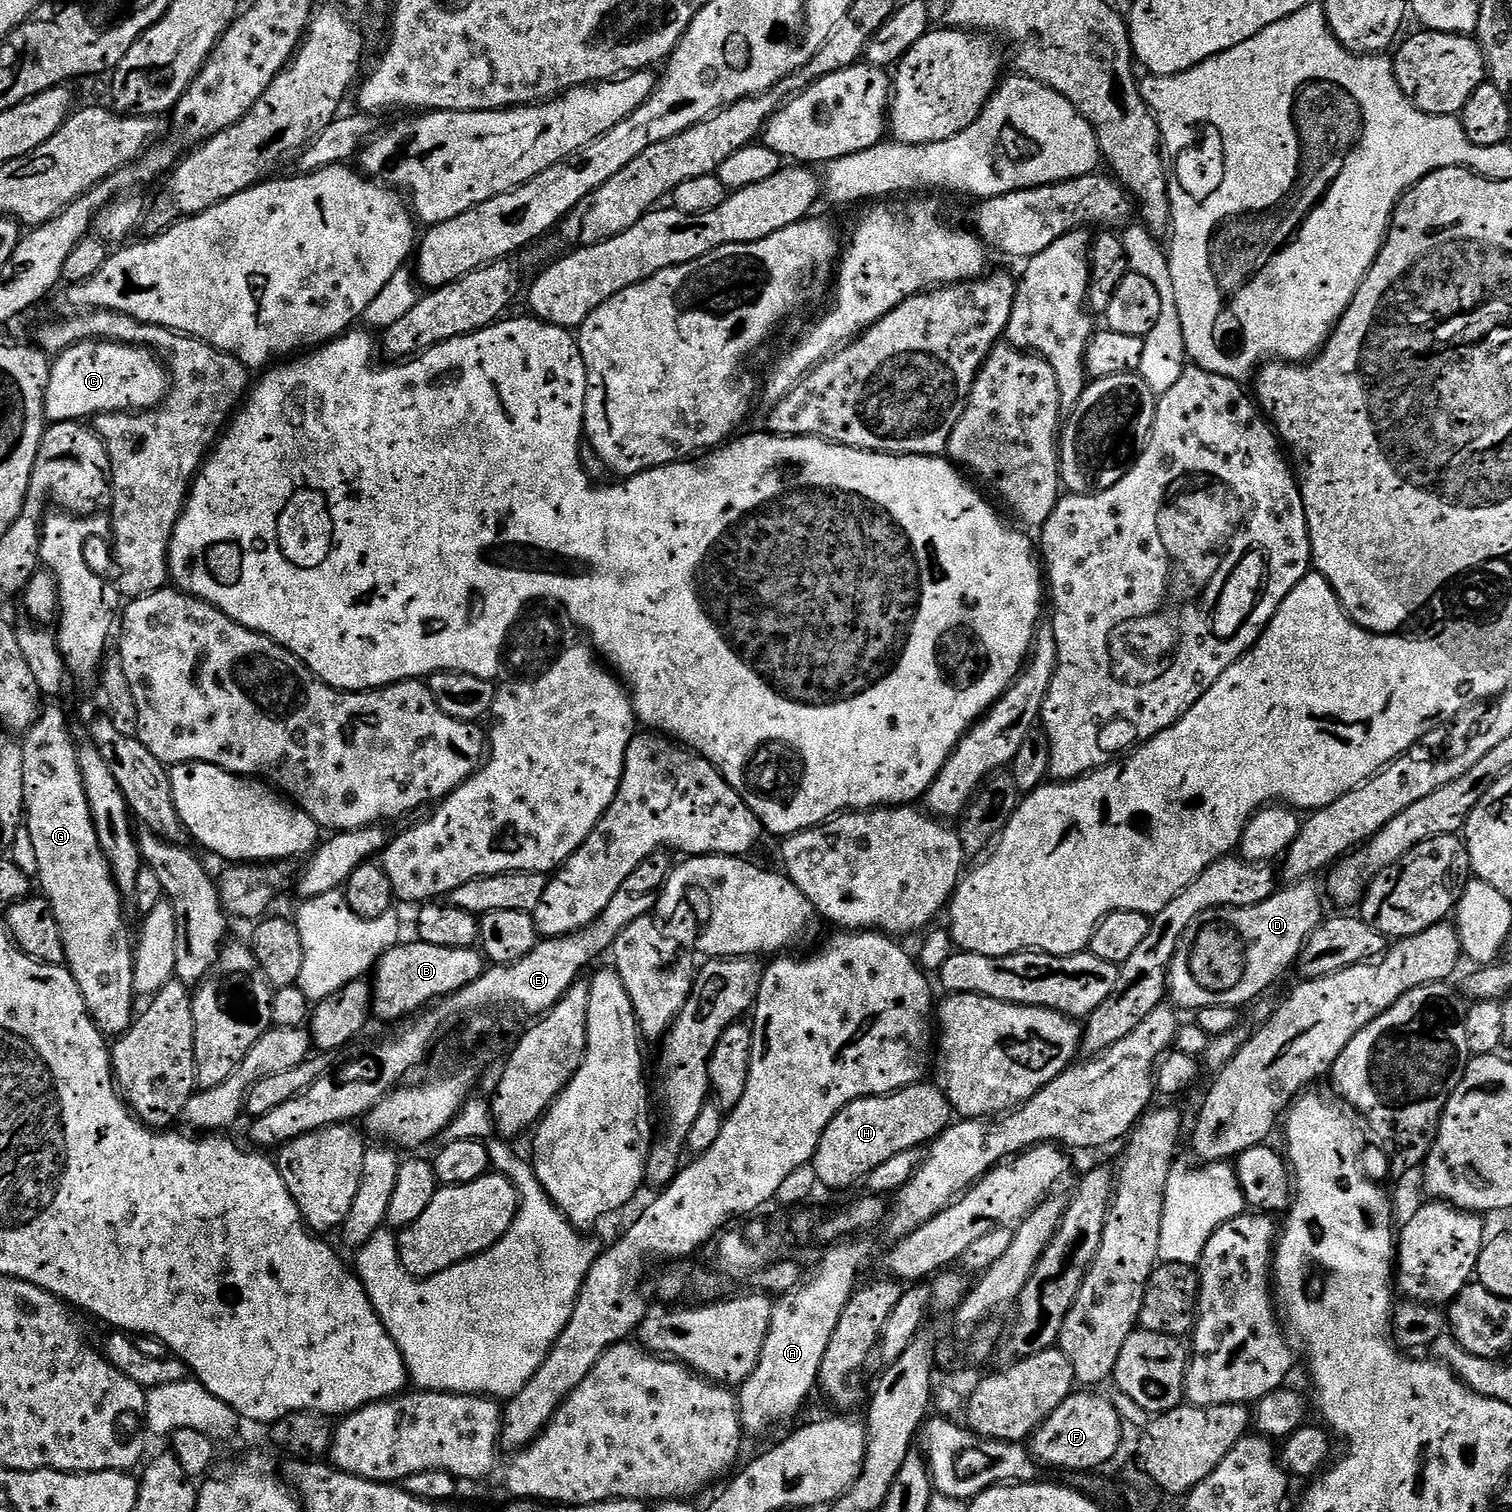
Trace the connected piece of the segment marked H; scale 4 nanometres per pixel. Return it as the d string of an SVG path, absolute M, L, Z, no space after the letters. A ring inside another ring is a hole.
M921 1082L912 1084L908 1088L899 1088L888 1096L868 1096L864 1100L850 1102L836 1115L826 1126L822 1138L818 1142L816 1152L811 1158L811 1166L816 1171L817 1181L828 1188L846 1188L858 1180L863 1181L874 1170L874 1166L882 1166L894 1154L905 1152L911 1148L919 1149L920 1144L927 1145L929 1142L941 1136L949 1124L953 1123L954 1113L952 1104L946 1097L944 1091L935 1083Z

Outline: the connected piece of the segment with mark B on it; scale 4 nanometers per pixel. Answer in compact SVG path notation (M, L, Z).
M401 942L384 953L374 969L376 984L372 988L372 1012L384 1020L403 1021L419 1013L428 1006L423 1004L428 1004L439 996L448 998L461 992L463 988L473 984L484 971L486 957L483 951L476 948L447 948L419 942Z

